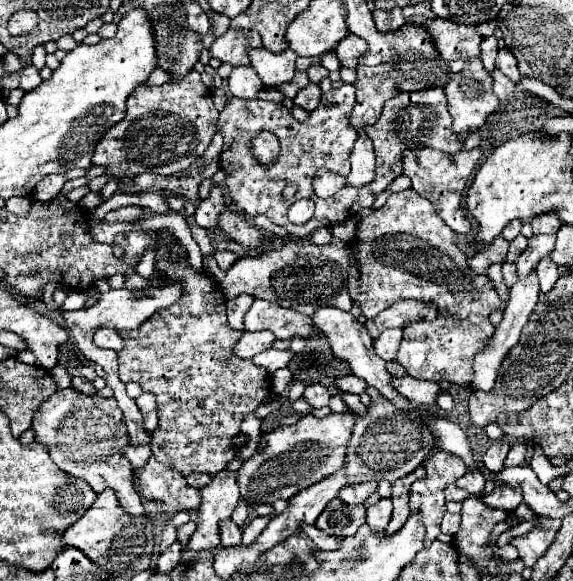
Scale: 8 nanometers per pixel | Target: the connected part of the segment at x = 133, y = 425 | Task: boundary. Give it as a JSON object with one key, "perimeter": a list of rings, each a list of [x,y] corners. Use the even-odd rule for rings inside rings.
{"perimeter":[[[175,281],[175,283],[169,283],[169,285],[163,285],[163,287],[151,287],[151,289],[137,289],[137,291],[129,291],[129,289],[111,289],[107,293],[101,295],[101,299],[91,305],[91,307],[85,307],[81,311],[71,311],[71,313],[63,313],[65,317],[65,323],[79,347],[79,351],[91,359],[93,363],[101,365],[105,370],[105,382],[108,387],[113,390],[113,396],[117,399],[121,411],[123,411],[123,419],[125,419],[125,425],[127,425],[127,431],[129,431],[129,439],[133,445],[143,445],[143,443],[151,443],[151,433],[145,431],[143,427],[143,415],[139,411],[139,407],[135,405],[135,401],[127,395],[125,384],[120,380],[118,374],[118,358],[117,353],[110,349],[99,348],[93,343],[93,333],[95,329],[99,327],[113,327],[113,329],[137,329],[143,321],[149,319],[149,315],[161,311],[161,309],[167,309],[171,307],[173,303],[177,303],[177,299],[181,299],[181,293],[183,293],[183,283],[181,281]]]}

